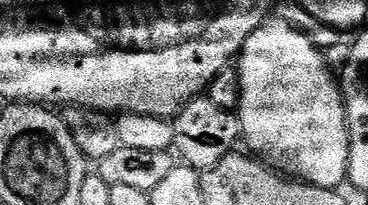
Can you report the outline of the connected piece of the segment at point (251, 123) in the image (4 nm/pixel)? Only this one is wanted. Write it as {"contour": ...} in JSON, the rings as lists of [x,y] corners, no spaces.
{"contour":[[[269,18],[261,23],[250,37],[246,37],[244,48],[238,56],[238,70],[242,97],[238,108],[242,143],[255,158],[290,173],[315,187],[340,189],[348,178],[350,161],[350,133],[346,121],[344,97],[337,76],[332,76],[324,55],[312,44],[308,35],[280,19]]]}

